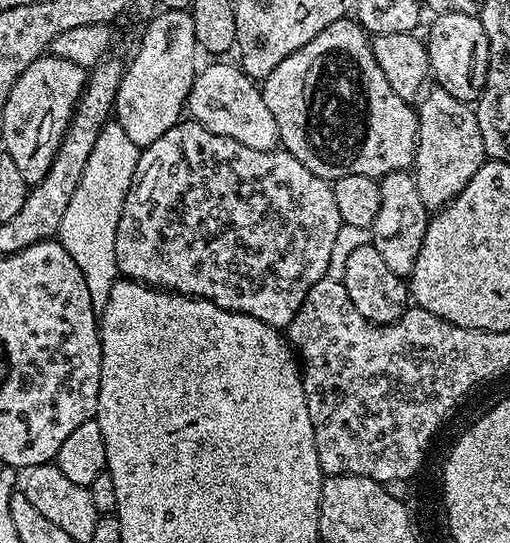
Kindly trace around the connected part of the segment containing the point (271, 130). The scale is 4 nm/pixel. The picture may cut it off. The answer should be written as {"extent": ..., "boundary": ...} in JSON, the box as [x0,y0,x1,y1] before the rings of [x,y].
{"extent":[186,60,280,150],"boundary":[[[216,60],[213,66],[208,66],[204,71],[197,73],[192,79],[192,87],[188,93],[188,101],[186,110],[195,121],[199,122],[210,132],[214,132],[218,136],[226,136],[238,140],[242,144],[246,144],[250,148],[258,148],[259,150],[277,149],[280,133],[274,124],[274,116],[270,116],[270,108],[266,108],[266,102],[261,87],[257,85],[253,79],[249,78],[239,65],[232,66],[228,60]]]}

